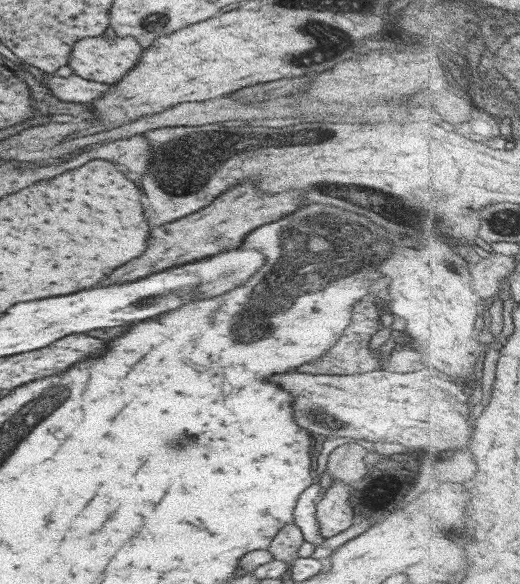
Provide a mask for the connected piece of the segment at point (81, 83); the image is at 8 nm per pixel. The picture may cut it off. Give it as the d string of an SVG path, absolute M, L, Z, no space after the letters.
M21 61L23 67L36 80L40 81L43 86L51 90L51 95L63 102L80 102L87 103L97 101L102 98L108 90L111 90L111 85L103 84L81 78L77 75L69 75L66 78L59 77L55 74L41 74L41 70L31 66L30 64Z

